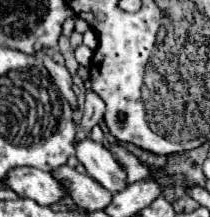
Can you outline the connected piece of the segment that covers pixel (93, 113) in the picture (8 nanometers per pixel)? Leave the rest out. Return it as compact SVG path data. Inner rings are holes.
M87 90L87 102L85 102L85 110L83 110L83 118L79 122L79 126L83 128L83 132L89 136L91 134L91 128L97 126L103 118L103 112L105 112L105 104L103 100L99 100L97 94L89 92Z

